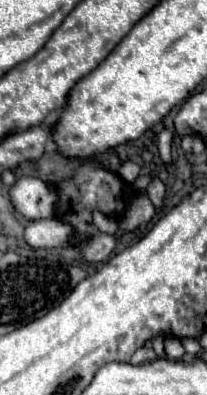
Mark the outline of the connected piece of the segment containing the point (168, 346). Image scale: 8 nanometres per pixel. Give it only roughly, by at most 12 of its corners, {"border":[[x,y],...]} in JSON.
{"border":[[167,338],[165,354],[171,360],[183,358],[185,350],[177,338]]}

